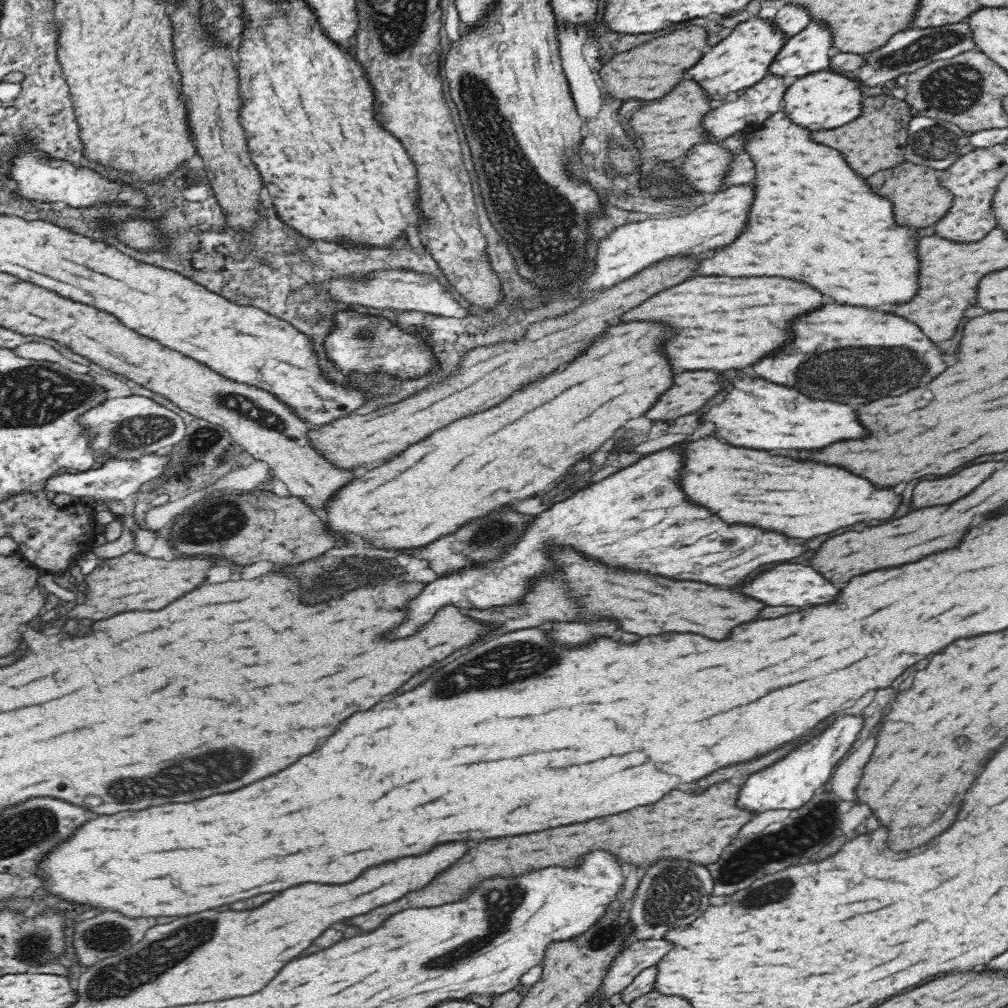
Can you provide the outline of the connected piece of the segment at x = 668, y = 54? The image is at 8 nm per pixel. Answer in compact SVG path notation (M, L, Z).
M702 26L682 28L636 47L602 63L599 71L605 83L602 90L612 96L610 100L618 102L638 98L648 102L666 96L668 92L672 92L672 88L676 88L676 84L685 79L684 72L710 51L708 32Z

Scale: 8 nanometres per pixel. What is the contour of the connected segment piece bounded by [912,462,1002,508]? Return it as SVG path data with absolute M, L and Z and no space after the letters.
M982 462L970 468L960 470L954 476L940 478L940 480L924 480L914 488L912 506L914 508L928 508L936 504L950 504L974 488L978 488L992 472L1000 470L1002 462Z

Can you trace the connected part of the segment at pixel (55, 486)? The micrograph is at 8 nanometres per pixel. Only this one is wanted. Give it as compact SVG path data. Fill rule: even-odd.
M154 452L154 454L144 454L135 460L120 460L120 458L109 458L101 465L95 465L93 468L85 470L84 472L66 472L56 473L47 480L45 490L48 492L55 492L55 494L70 494L75 496L78 501L84 496L95 498L97 505L110 500L128 500L131 496L136 494L139 486L147 480L159 477L162 471L168 468L170 464L169 453Z

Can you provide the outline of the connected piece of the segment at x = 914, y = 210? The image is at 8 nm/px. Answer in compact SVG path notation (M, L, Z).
M904 161L890 170L876 172L868 178L872 190L880 196L888 196L894 202L894 214L898 224L906 224L912 228L930 226L938 222L952 206L952 192L940 185L938 171L928 166L922 166L910 161Z

